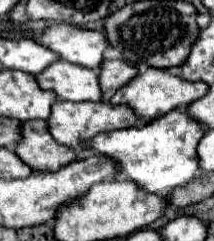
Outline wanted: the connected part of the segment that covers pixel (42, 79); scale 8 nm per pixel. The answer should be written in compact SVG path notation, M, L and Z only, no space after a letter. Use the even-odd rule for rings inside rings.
M58 60L48 70L40 72L38 84L44 90L56 90L60 100L72 100L72 102L102 102L104 92L98 82L100 70L90 70L86 66L76 66L66 60Z

